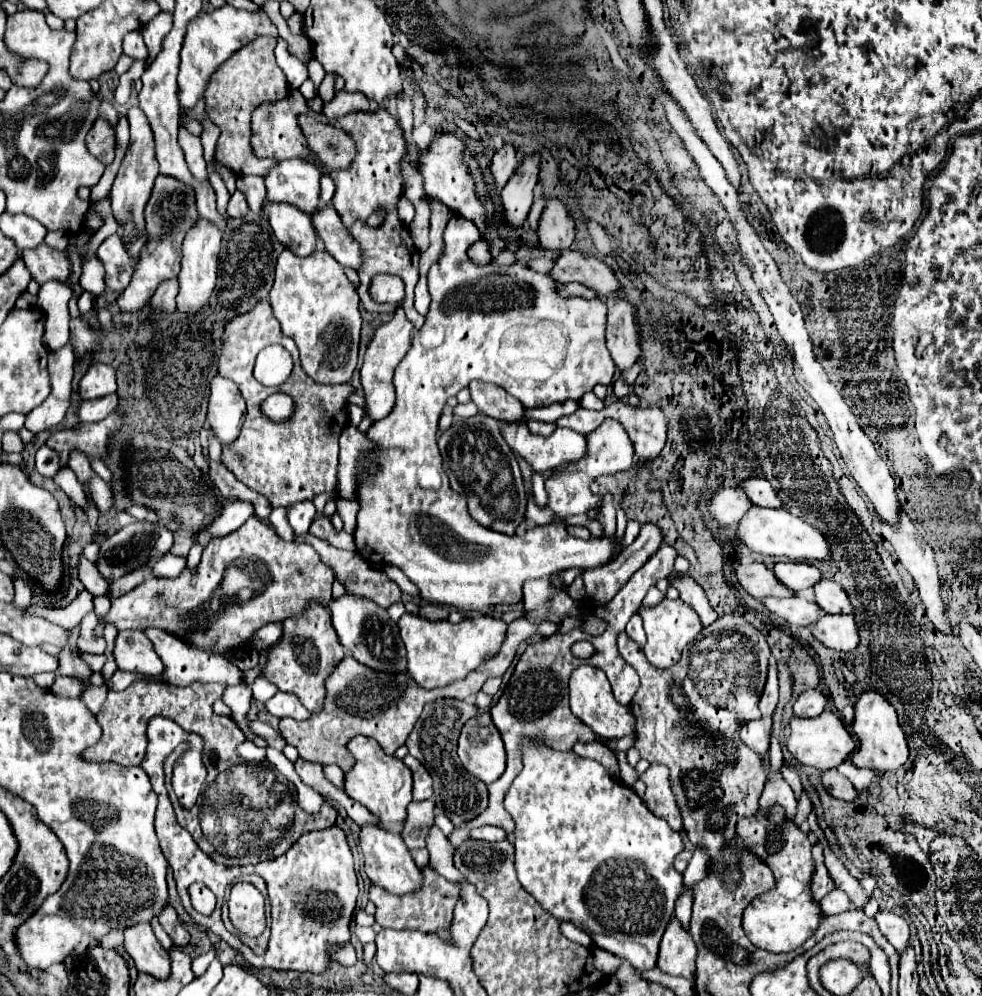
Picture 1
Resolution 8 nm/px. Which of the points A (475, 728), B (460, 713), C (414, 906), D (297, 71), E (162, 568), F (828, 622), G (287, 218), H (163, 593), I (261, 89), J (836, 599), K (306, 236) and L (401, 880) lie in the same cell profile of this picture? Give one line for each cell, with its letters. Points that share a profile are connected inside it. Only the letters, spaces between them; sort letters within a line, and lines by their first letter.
A
B
C
D
E
F
G K
H
I
J
L

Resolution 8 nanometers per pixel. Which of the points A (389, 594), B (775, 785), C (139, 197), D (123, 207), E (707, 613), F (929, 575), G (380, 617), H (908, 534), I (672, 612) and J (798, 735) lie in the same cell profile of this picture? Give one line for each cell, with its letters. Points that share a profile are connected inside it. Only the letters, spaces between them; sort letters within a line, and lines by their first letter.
A
B
C D
E
F H
G
I
J

